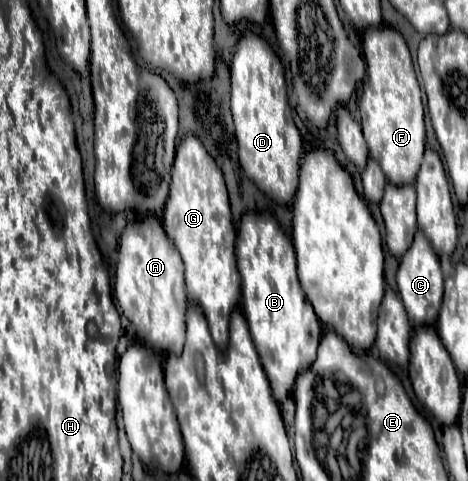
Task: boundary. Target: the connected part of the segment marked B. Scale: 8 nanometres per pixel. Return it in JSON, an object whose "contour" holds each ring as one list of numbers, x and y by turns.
{"contour":[[244,213,236,235,236,261,242,277,242,311,246,315,254,347,278,401,290,395,294,379,316,359,322,323,298,283,294,245,282,233,274,215]]}

